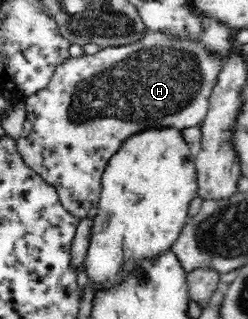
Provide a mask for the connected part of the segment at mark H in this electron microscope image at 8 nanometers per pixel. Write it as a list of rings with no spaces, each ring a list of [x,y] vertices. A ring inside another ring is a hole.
[[[145,27],[145,33],[133,41],[133,43],[109,46],[98,50],[93,55],[83,54],[81,57],[71,57],[61,61],[53,73],[51,82],[34,95],[22,97],[26,104],[26,117],[22,130],[21,138],[16,141],[17,150],[29,168],[34,169],[49,185],[53,185],[58,193],[58,198],[66,211],[69,211],[75,218],[92,219],[98,213],[100,204],[100,193],[102,188],[102,175],[107,167],[111,157],[121,149],[125,141],[132,135],[147,131],[160,130],[165,128],[173,128],[182,130],[185,128],[196,127],[199,121],[207,116],[209,110],[209,99],[213,97],[213,89],[217,87],[217,79],[219,79],[225,59],[222,59],[218,53],[210,51],[204,43],[192,37],[183,39],[181,37],[169,35],[164,31],[149,29]]]

